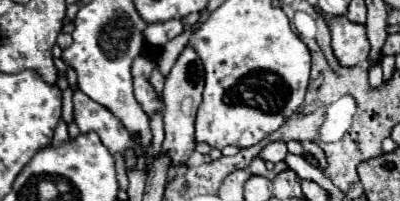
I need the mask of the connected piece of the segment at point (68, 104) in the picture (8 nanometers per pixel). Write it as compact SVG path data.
M67 88L63 92L63 120L69 124L73 120L73 102L71 102L71 96L73 96L73 90Z

